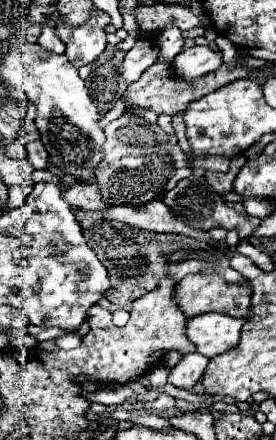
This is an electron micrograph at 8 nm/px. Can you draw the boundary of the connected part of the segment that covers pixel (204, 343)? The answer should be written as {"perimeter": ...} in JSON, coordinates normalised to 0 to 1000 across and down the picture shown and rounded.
{"perimeter":[[[750,709],[678,727],[678,764],[714,786],[714,800],[772,814],[815,795],[844,795],[866,782],[880,736],[888,723]]]}

